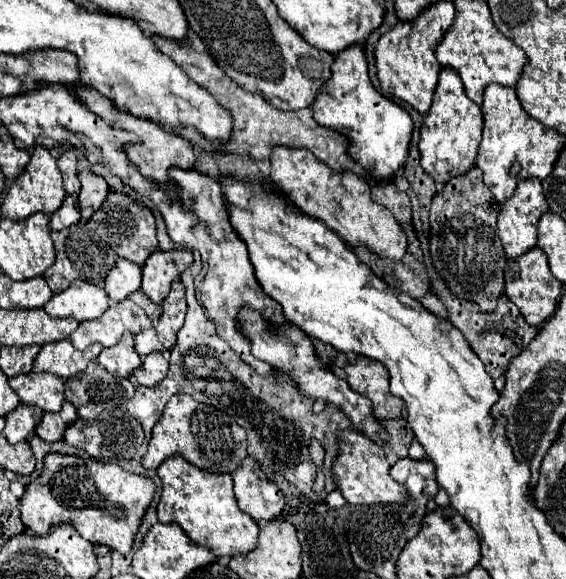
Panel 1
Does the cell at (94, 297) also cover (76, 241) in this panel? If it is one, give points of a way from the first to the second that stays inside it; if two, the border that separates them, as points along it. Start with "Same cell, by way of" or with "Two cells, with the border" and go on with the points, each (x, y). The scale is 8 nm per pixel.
Two cells, with the border (54, 295), (64, 292), (75, 280), (78, 279), (86, 280), (92, 282), (93, 284), (96, 284), (97, 286), (104, 287)

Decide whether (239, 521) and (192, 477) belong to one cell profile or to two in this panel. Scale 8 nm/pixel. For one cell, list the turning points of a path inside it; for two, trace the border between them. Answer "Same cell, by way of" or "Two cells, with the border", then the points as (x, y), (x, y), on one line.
Same cell, by way of (215, 504)

